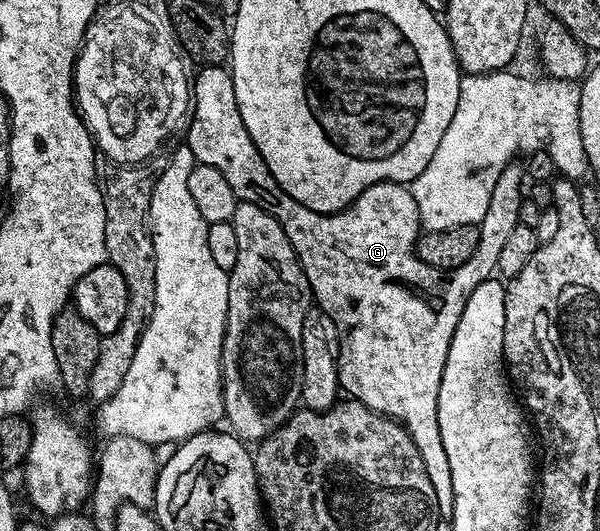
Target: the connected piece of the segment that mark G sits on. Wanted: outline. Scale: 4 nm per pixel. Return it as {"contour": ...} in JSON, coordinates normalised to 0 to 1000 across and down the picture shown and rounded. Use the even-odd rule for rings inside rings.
{"contour":[[[335,124],[325,136],[328,139],[323,139],[323,160],[317,169],[320,194],[310,273],[323,286],[332,311],[363,316],[363,324],[377,331],[377,341],[383,345],[383,354],[390,354],[398,379],[430,384],[437,399],[450,399],[450,407],[457,407],[457,414],[470,422],[470,437],[477,437],[477,452],[483,452],[500,503],[507,507],[525,574],[547,589],[567,627],[563,680],[572,740],[582,751],[597,755],[618,772],[628,772],[645,787],[657,787],[675,802],[703,859],[703,874],[710,874],[710,896],[717,896],[717,911],[723,911],[735,970],[752,970],[757,957],[757,911],[750,906],[743,844],[737,844],[737,814],[730,814],[730,731],[737,723],[737,701],[743,693],[750,640],[757,633],[757,618],[763,618],[770,580],[777,580],[777,565],[783,565],[783,550],[790,550],[797,535],[828,514],[830,482],[850,446],[850,437],[857,437],[857,429],[867,424],[870,352],[877,343],[875,315],[848,309],[837,324],[833,348],[820,365],[818,397],[798,420],[800,458],[790,482],[783,482],[777,497],[755,508],[725,508],[693,478],[693,450],[703,427],[690,369],[675,345],[623,347],[610,354],[603,369],[592,373],[585,388],[560,403],[532,403],[497,384],[497,377],[483,371],[467,352],[463,339],[457,339],[450,316],[443,316],[443,301],[437,301],[430,279],[423,279],[423,264],[417,264],[410,234],[403,234],[397,188],[390,188],[385,137],[373,124]]]}

